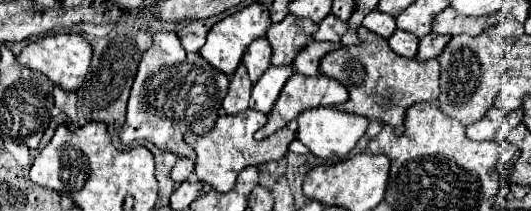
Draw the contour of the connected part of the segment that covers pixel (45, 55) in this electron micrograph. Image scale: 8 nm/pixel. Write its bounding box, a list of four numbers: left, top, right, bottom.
[19,35,93,91]

